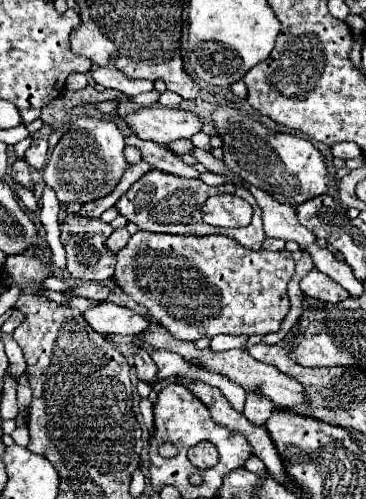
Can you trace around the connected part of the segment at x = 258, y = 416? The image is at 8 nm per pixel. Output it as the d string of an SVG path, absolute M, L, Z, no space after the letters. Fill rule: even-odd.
M249 394L247 396L247 402L245 402L245 418L255 424L255 426L265 426L265 422L269 420L271 416L271 410L275 406L271 404L271 400L263 398L263 396L255 396L255 394Z

